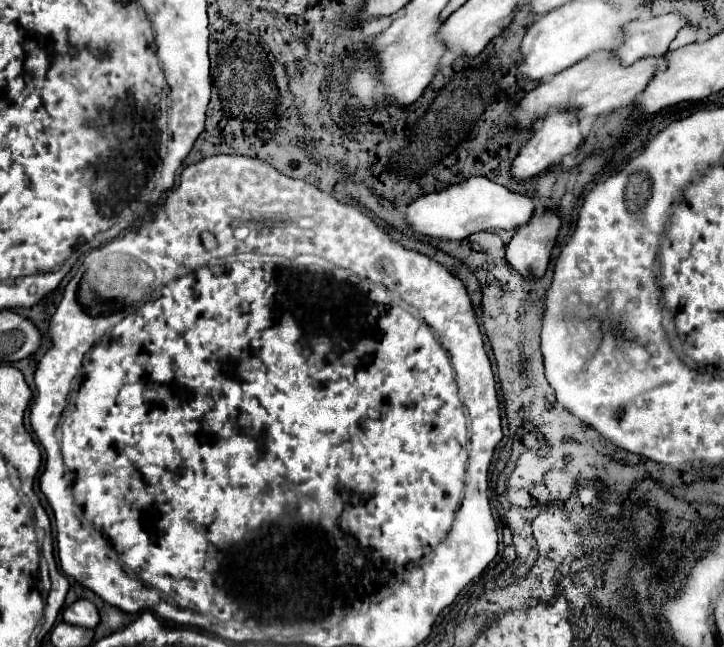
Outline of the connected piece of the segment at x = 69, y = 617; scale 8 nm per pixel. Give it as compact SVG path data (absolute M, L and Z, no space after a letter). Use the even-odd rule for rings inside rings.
M84 599L72 603L68 609L64 609L62 619L68 625L76 625L76 627L84 627L84 629L94 629L100 621L96 607L90 601L84 601Z

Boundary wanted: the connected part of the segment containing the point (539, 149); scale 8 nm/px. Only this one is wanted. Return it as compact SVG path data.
M550 113L534 131L532 137L526 141L524 147L520 147L518 157L510 165L510 177L514 183L526 183L536 175L542 175L550 171L552 167L560 165L566 155L574 155L576 149L582 143L580 127L574 117L574 113Z

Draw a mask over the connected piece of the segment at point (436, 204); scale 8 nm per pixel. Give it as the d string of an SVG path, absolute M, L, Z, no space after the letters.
M470 177L468 181L450 185L440 193L418 197L414 203L408 205L406 221L414 233L420 233L424 237L454 241L454 239L466 239L472 233L486 229L516 229L528 223L532 213L534 213L532 199L512 193L506 187L492 183L486 177Z

